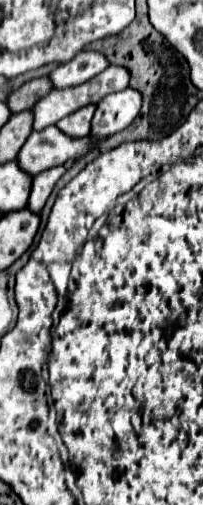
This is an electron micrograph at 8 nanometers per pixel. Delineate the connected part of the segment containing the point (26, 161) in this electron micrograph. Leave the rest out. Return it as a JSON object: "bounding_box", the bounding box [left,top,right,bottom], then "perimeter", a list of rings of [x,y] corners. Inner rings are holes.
{"bounding_box":[17,126,87,176],"perimeter":[[[49,126],[39,134],[31,132],[27,142],[19,150],[17,164],[29,176],[37,176],[83,154],[87,154],[87,138],[67,138],[55,126]]]}

